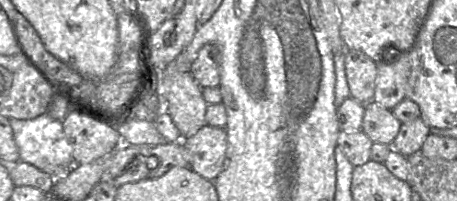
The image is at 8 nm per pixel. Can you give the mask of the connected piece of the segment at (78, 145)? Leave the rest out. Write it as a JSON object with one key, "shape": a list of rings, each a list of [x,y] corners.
{"shape":[[[69,108],[62,125],[65,137],[72,148],[76,164],[89,164],[106,154],[112,153],[119,147],[121,137],[116,129],[94,120],[88,113],[78,108]]]}

